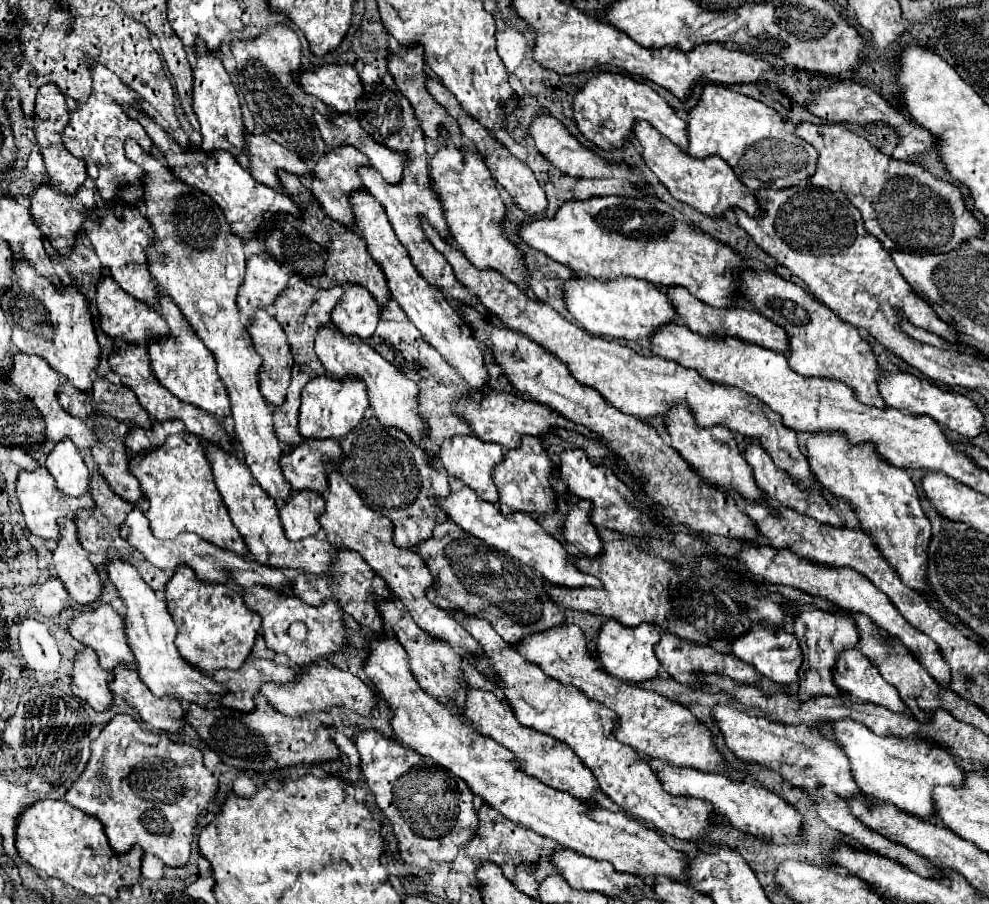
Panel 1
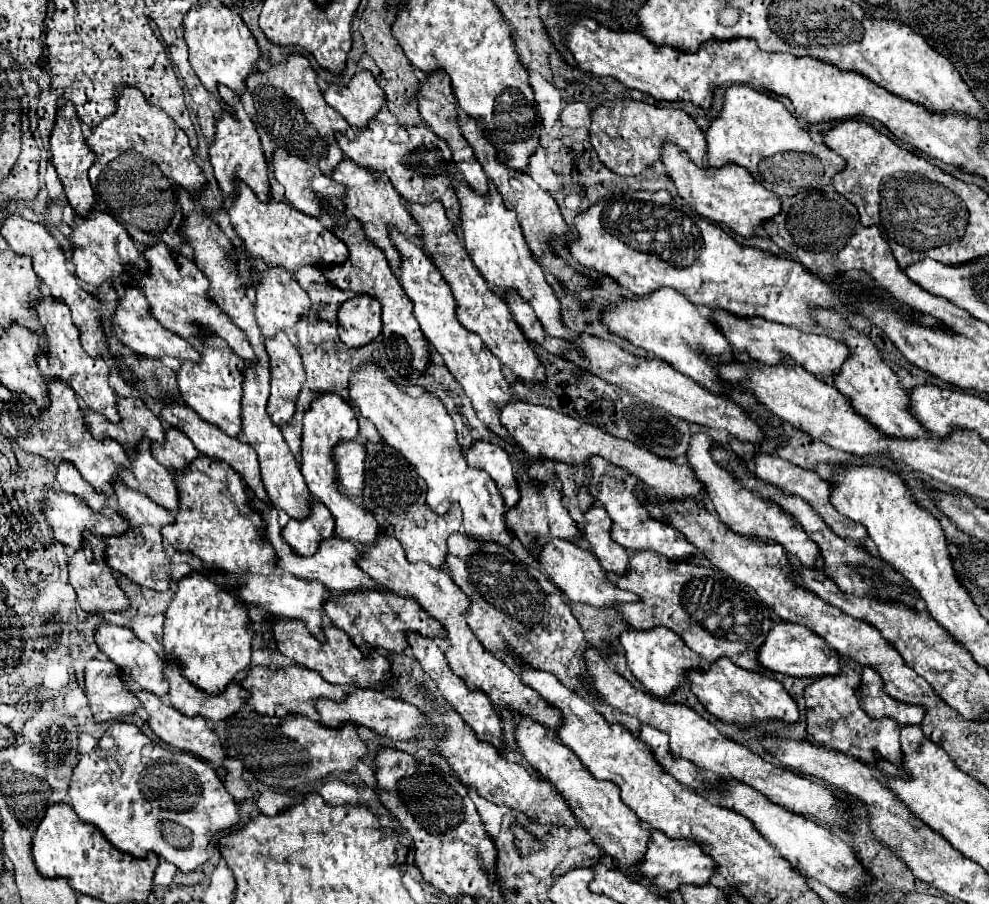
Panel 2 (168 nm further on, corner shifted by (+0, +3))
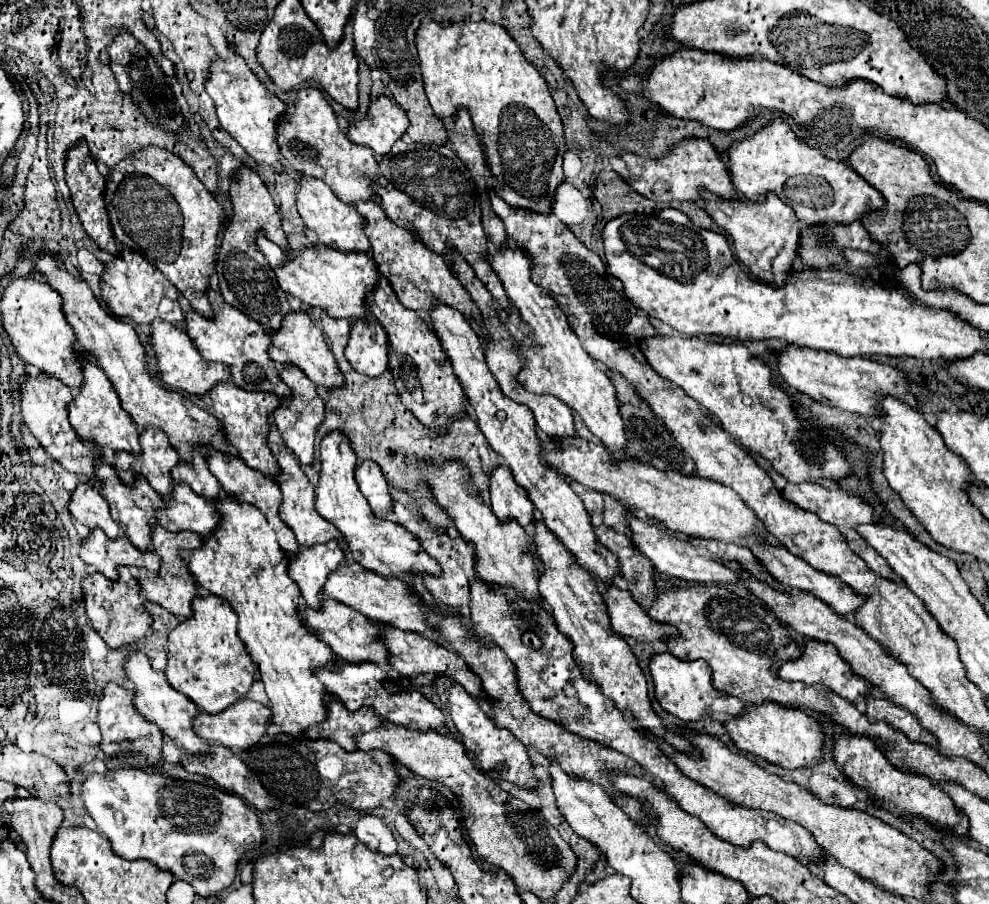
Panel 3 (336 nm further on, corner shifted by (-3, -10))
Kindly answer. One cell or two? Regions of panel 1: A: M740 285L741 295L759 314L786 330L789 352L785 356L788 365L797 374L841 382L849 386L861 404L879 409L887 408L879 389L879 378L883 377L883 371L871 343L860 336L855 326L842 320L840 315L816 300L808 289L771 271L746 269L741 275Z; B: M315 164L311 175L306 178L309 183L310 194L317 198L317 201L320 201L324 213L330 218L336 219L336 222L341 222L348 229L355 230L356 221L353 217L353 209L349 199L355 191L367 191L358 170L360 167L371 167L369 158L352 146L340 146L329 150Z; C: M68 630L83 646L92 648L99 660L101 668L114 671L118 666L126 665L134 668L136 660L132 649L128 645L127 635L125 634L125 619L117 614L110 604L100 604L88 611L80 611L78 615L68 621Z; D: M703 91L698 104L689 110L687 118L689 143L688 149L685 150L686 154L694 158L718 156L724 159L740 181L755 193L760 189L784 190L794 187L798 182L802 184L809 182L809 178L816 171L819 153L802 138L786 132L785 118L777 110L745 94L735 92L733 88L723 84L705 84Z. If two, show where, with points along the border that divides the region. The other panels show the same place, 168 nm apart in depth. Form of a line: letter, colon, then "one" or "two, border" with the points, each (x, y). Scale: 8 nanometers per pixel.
A: one
B: one
C: one
D: one

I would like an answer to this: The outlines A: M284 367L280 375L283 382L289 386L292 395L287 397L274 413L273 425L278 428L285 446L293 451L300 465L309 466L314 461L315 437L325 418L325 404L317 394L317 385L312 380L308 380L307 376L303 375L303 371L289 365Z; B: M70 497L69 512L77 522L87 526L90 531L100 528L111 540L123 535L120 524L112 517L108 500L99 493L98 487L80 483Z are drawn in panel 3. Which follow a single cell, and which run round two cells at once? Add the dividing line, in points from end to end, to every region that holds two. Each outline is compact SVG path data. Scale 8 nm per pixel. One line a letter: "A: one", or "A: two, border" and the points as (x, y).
A: one
B: one

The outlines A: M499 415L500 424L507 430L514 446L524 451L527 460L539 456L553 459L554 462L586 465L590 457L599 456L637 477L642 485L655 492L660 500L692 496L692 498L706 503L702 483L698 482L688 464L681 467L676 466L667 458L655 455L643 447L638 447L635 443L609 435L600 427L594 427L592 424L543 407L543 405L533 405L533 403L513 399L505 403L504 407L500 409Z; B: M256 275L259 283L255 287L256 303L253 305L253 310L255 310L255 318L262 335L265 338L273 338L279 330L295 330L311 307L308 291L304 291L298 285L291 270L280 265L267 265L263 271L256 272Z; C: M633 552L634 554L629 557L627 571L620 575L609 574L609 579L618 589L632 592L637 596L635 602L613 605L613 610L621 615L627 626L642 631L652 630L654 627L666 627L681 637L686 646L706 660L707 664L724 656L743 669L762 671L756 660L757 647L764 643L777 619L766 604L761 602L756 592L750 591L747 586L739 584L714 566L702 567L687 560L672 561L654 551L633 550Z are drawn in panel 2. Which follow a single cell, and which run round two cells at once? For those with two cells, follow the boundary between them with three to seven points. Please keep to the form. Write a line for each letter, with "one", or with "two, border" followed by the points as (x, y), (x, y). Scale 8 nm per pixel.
A: one
B: one
C: one

